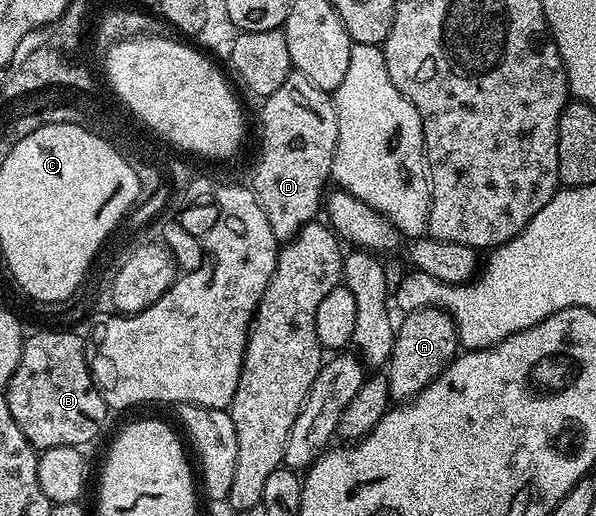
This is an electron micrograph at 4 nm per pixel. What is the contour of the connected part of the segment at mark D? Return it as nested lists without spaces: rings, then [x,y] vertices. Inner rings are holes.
[[[295,71],[276,94],[265,97],[261,104],[262,153],[254,168],[252,187],[272,234],[285,242],[306,224],[315,223],[314,215],[319,215],[323,207],[326,180],[328,184],[334,171],[338,119],[331,93],[312,86],[304,74]]]

